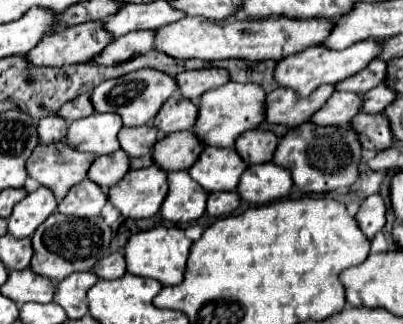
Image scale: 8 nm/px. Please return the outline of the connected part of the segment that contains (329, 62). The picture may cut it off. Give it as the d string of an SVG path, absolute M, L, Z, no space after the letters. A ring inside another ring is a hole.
M365 39L359 41L343 51L333 51L325 45L319 47L309 47L293 57L285 57L285 61L277 63L275 69L275 79L279 81L279 85L283 87L291 87L297 91L297 95L301 97L309 97L317 87L325 85L325 83L339 83L343 79L347 79L353 73L359 73L361 69L365 69L375 57L379 57L381 53L381 41L379 39Z

